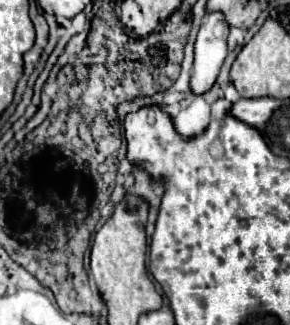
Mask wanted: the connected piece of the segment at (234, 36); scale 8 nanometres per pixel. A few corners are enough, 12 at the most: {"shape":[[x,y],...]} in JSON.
{"shape":[[231,27],[227,44],[230,51],[245,44],[243,31]]}

